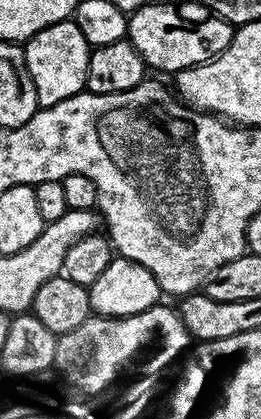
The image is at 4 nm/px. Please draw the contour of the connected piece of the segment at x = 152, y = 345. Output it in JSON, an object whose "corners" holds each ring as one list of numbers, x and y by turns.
{"corners":[[154,304,146,311,129,317,93,315,78,323,78,327,72,331,59,334,56,339,56,372,69,386,76,388,77,385,85,389,88,395,100,395,96,393,110,388,123,373,163,374,173,364,171,361,175,357,185,356,190,345,179,312,173,306,171,309,164,304]]}

